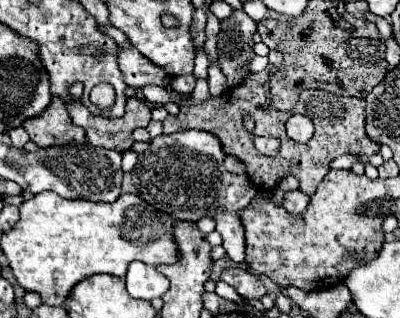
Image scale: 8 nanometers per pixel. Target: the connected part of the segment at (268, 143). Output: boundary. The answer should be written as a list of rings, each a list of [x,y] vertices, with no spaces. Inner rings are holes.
[[[253,138],[255,148],[265,156],[275,156],[279,152],[279,140],[277,138]]]

